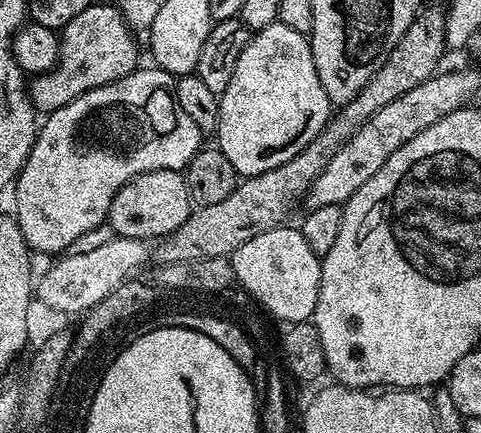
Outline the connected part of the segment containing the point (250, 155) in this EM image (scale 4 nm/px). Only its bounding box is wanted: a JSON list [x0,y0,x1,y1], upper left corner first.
[214,23,334,178]

